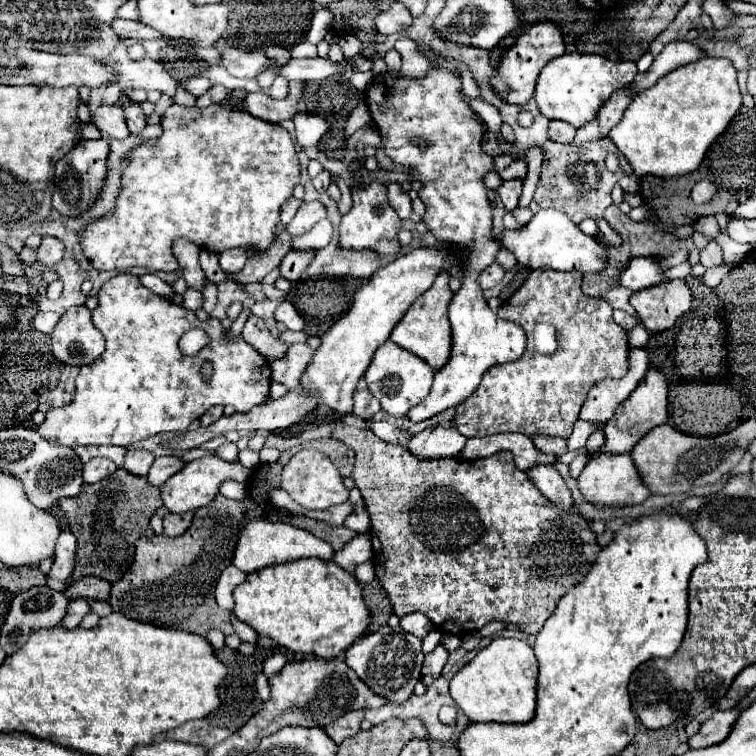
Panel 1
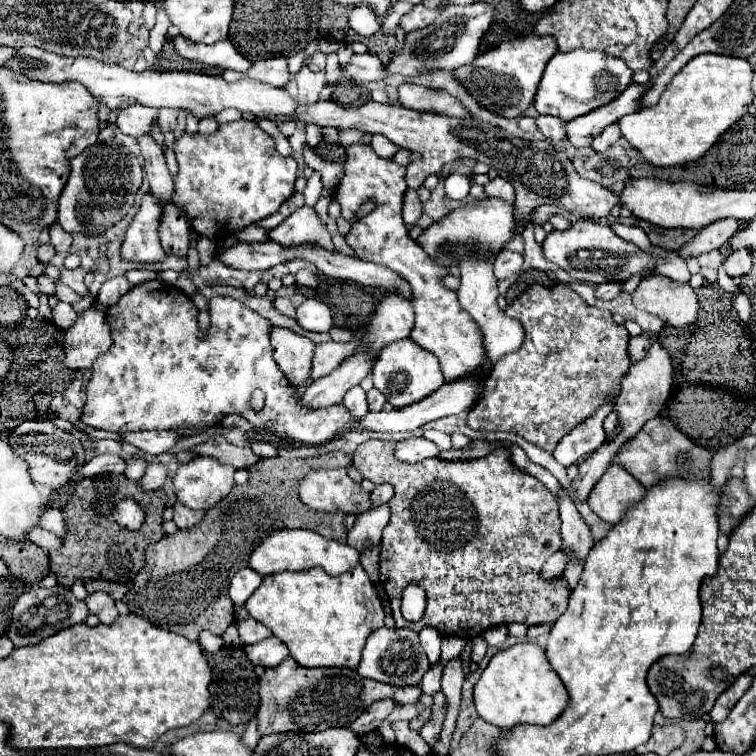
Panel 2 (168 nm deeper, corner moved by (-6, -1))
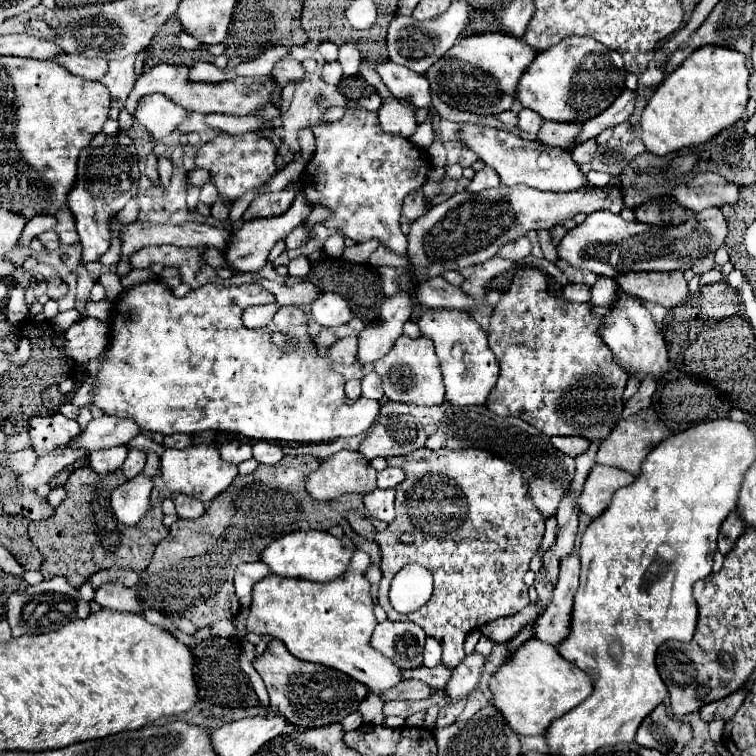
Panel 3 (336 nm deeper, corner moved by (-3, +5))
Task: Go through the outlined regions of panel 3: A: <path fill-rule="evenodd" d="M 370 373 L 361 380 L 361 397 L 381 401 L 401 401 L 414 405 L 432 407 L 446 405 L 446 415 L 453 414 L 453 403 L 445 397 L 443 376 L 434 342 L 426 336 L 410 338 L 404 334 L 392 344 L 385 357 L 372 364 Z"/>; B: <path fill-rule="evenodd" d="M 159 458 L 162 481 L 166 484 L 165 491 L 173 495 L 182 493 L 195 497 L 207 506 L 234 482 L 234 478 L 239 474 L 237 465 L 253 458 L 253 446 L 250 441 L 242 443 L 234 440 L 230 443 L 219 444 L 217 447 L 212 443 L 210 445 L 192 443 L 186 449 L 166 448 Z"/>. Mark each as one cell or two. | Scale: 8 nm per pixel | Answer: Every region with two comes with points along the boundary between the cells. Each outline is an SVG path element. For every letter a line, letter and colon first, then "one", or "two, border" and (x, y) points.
A: two, border (371, 367), (380, 377), (386, 399)
B: two, border (217, 447), (219, 454), (236, 466)

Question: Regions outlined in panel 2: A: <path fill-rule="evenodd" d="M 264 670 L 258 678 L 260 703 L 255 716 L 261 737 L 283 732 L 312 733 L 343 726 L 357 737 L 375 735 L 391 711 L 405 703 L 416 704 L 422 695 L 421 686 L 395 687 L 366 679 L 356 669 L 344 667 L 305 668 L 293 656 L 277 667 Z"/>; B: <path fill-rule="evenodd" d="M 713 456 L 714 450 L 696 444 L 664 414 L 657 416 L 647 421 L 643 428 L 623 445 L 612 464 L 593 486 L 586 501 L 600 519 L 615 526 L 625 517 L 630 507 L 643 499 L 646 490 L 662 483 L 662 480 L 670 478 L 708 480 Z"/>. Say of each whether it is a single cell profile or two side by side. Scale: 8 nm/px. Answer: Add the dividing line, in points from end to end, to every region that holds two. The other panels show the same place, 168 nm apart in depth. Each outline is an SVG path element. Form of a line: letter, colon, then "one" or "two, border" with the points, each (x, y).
A: two, border (397, 706), (390, 698), (375, 700), (347, 726)
B: two, border (612, 463), (620, 464), (646, 489)

